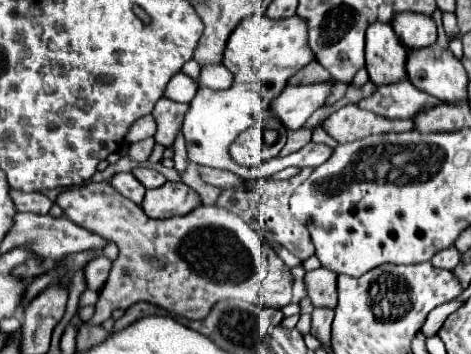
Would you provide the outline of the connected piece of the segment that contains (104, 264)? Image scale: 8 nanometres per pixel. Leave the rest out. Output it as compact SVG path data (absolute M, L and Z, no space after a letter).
M98 255L96 259L92 259L86 265L86 281L92 291L100 291L104 287L108 273L110 273L110 267L112 267L112 261L106 259L104 255Z

